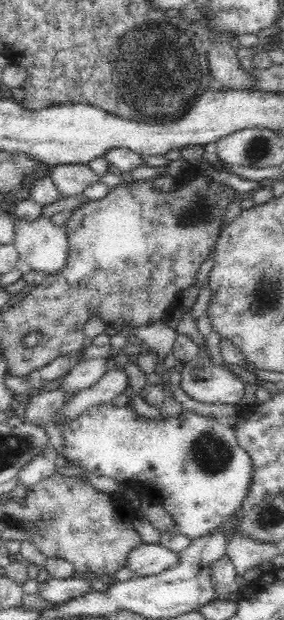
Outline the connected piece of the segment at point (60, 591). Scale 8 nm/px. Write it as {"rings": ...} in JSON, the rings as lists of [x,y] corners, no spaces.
{"rings":[[[48,578],[38,584],[37,593],[42,599],[51,604],[60,604],[70,599],[80,597],[82,593],[90,591],[90,580],[83,578],[56,579]]]}

